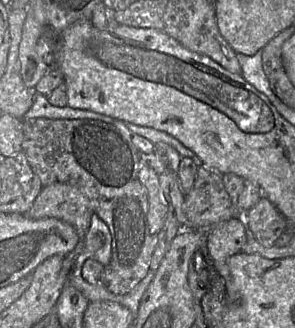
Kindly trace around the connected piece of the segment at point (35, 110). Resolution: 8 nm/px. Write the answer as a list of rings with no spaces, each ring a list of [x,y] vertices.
[[[33,93],[33,104],[31,108],[25,113],[21,120],[30,120],[37,118],[46,118],[46,119],[93,119],[100,120],[108,124],[116,126],[116,128],[123,128],[126,126],[126,123],[114,119],[112,117],[95,113],[93,111],[74,109],[70,108],[67,105],[65,107],[56,107],[51,105],[46,96],[36,93]]]

